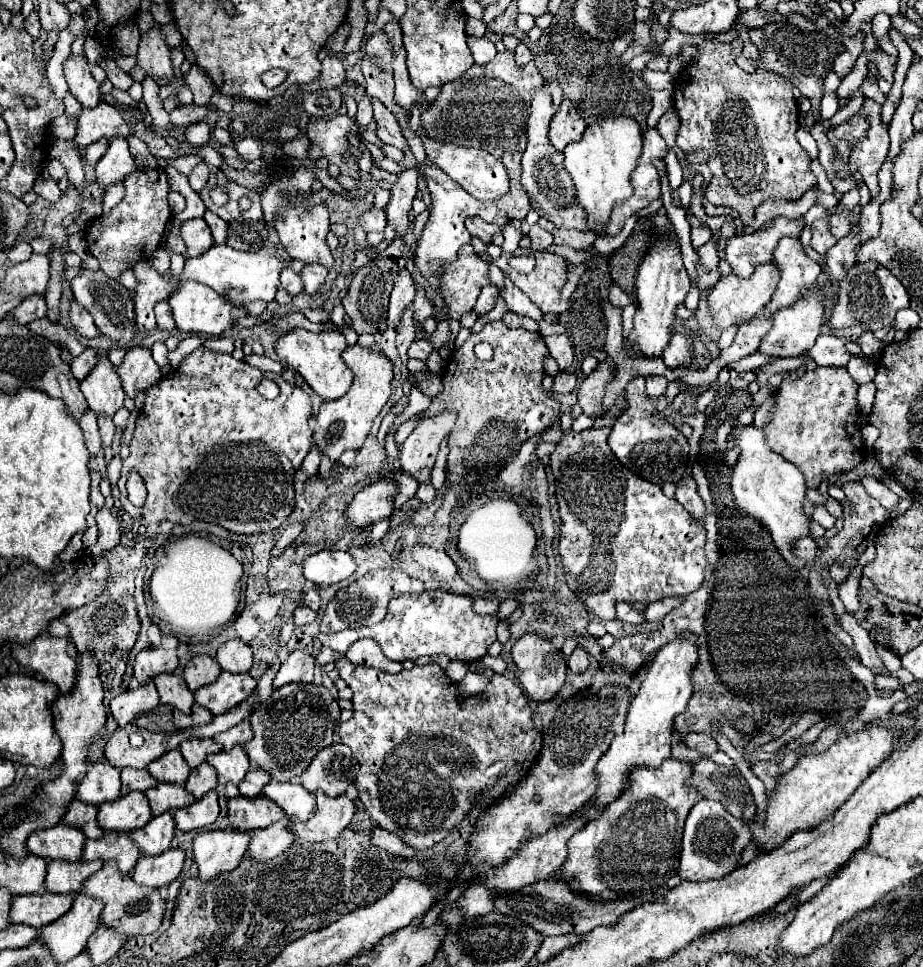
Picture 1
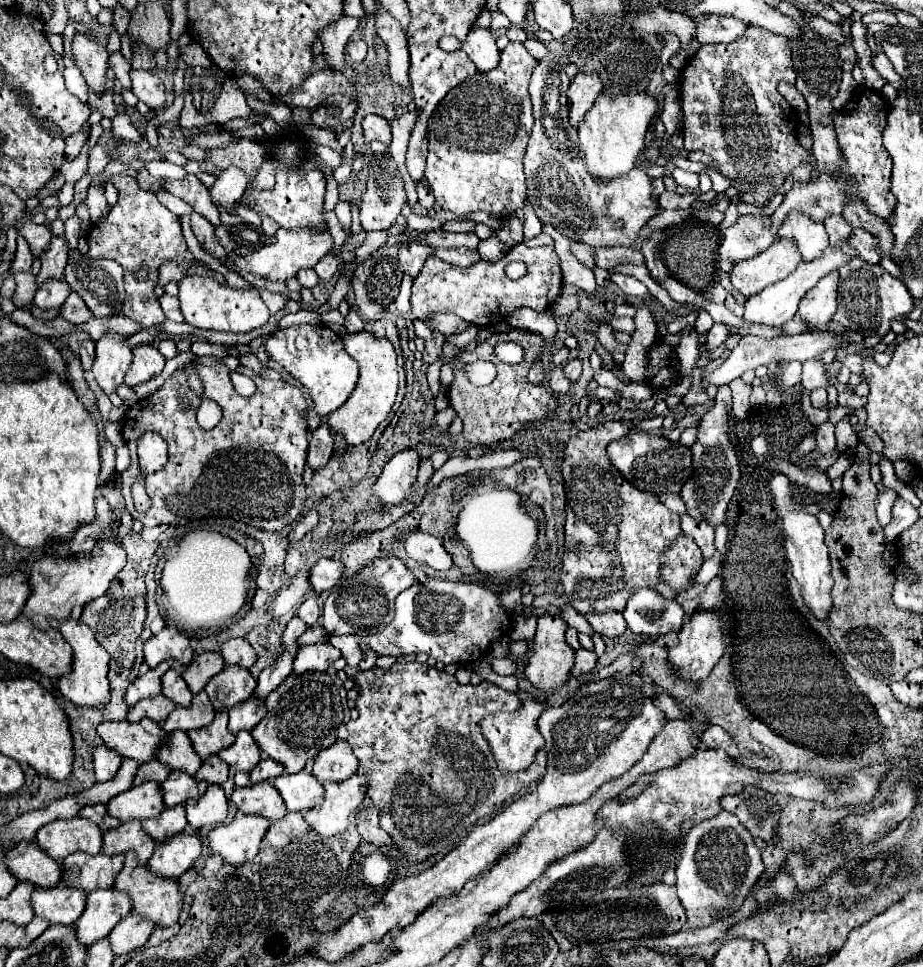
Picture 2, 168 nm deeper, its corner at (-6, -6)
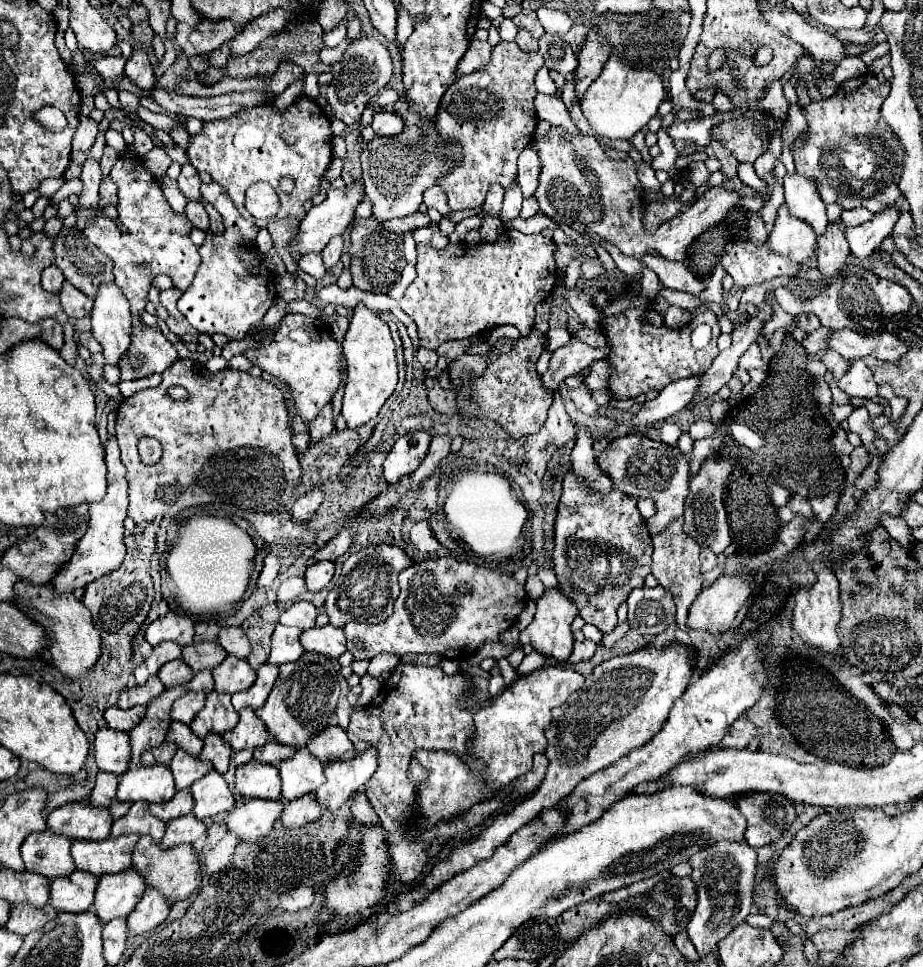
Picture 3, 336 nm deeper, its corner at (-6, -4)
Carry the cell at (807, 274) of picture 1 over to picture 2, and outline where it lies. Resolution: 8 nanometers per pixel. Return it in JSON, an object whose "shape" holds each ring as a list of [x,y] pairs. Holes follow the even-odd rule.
{"shape":[[[791,210],[787,214],[783,224],[779,226],[779,236],[795,238],[803,260],[819,258],[819,254],[823,254],[823,250],[829,246],[829,236],[823,222],[815,222],[807,214],[797,210]]]}

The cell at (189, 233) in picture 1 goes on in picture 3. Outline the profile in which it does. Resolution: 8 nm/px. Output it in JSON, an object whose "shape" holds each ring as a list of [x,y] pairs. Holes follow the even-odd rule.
{"shape":[[[189,202],[187,208],[185,208],[185,216],[191,220],[191,224],[195,228],[201,228],[203,232],[209,232],[209,216],[203,208],[203,204],[199,202]]]}

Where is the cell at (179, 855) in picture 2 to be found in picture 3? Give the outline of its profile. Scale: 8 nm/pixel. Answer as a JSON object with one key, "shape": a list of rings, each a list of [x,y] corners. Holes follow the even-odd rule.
{"shape":[[[187,814],[183,818],[175,818],[171,820],[171,824],[167,824],[165,836],[161,840],[161,848],[175,848],[179,844],[193,844],[195,840],[199,840],[201,836],[205,836],[207,826],[197,820],[193,814]]]}

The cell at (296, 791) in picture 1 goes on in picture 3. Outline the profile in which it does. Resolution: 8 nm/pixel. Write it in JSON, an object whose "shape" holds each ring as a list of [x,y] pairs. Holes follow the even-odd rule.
{"shape":[[[297,750],[293,758],[283,760],[281,764],[277,764],[277,768],[283,782],[283,802],[291,802],[299,796],[313,794],[325,780],[321,762],[307,750]]]}

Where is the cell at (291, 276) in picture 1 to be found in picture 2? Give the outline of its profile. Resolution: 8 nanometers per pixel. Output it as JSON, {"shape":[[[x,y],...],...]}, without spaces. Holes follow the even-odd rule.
{"shape":[[[303,268],[303,270],[299,270],[297,278],[299,278],[301,286],[305,286],[305,288],[313,288],[313,286],[319,282],[319,276],[317,276],[317,272],[315,272],[313,268]]]}

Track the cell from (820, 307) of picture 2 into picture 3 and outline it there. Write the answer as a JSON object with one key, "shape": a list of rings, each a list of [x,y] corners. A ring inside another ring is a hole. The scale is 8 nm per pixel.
{"shape":[[[841,220],[829,224],[829,228],[825,230],[825,234],[819,238],[819,272],[823,280],[833,278],[835,274],[841,272],[841,268],[845,266],[847,256],[851,254],[847,248],[847,240],[843,236],[845,226],[841,224]]]}

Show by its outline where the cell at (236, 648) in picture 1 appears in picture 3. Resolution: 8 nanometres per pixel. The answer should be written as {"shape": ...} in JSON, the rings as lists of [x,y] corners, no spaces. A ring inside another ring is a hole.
{"shape":[[[233,626],[233,628],[221,628],[221,632],[219,632],[219,644],[223,646],[223,650],[227,654],[233,654],[233,656],[237,656],[241,660],[245,660],[251,654],[249,638],[237,626]]]}

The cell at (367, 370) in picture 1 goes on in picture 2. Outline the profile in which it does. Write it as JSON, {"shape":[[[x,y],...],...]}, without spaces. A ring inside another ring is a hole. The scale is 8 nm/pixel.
{"shape":[[[361,330],[355,334],[343,336],[343,346],[351,358],[359,362],[359,380],[353,390],[353,394],[347,398],[343,406],[339,406],[335,412],[327,416],[327,424],[333,432],[343,432],[349,446],[357,446],[371,438],[375,428],[389,416],[391,406],[395,402],[397,394],[397,362],[395,362],[395,350],[391,342],[383,336],[375,336],[369,330]]]}

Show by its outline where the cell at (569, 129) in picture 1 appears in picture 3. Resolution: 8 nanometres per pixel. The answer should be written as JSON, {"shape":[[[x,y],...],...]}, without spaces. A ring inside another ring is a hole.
{"shape":[[[591,28],[587,32],[587,42],[579,52],[579,66],[575,70],[577,100],[581,100],[585,90],[591,86],[591,82],[599,78],[605,62],[609,60],[609,52],[611,52],[611,46],[597,34],[597,28]]]}

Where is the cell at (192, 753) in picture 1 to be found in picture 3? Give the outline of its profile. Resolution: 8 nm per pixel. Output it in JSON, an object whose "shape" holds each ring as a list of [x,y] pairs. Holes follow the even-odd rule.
{"shape":[[[211,692],[207,696],[205,708],[191,722],[191,730],[199,738],[205,738],[209,732],[217,732],[221,736],[223,732],[229,732],[231,728],[235,728],[237,722],[239,722],[239,714],[231,706],[231,696]]]}

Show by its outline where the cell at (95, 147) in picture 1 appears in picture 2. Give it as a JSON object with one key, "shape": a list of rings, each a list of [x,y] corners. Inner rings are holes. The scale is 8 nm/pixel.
{"shape":[[[127,112],[123,114],[117,114],[113,118],[113,134],[115,134],[115,140],[125,140],[125,142],[141,142],[141,134],[137,132],[137,128],[131,124],[131,116]]]}

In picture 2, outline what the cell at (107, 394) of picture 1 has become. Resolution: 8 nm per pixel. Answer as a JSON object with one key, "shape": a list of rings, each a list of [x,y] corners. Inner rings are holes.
{"shape":[[[107,330],[95,342],[95,362],[91,370],[105,394],[115,392],[115,388],[123,382],[131,358],[133,354],[129,348],[129,338],[117,334],[115,330]]]}

